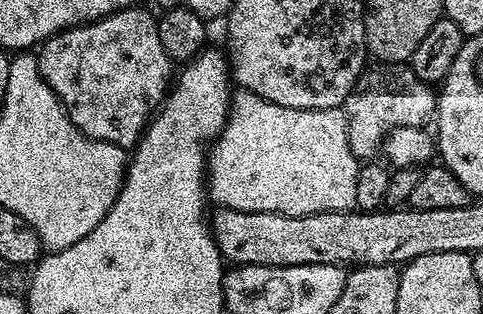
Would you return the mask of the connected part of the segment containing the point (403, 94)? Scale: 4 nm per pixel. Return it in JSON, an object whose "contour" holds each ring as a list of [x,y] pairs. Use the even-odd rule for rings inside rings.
{"contour":[[[404,64],[390,65],[382,68],[382,73],[376,77],[370,71],[362,72],[361,78],[355,83],[353,90],[349,92],[349,97],[345,100],[343,106],[345,118],[347,119],[347,135],[349,136],[349,146],[351,151],[358,159],[369,159],[377,149],[377,144],[381,141],[381,132],[384,129],[393,129],[400,131],[414,127],[424,126],[424,121],[434,116],[437,108],[438,94],[430,82],[419,79],[412,67],[406,67]]]}

